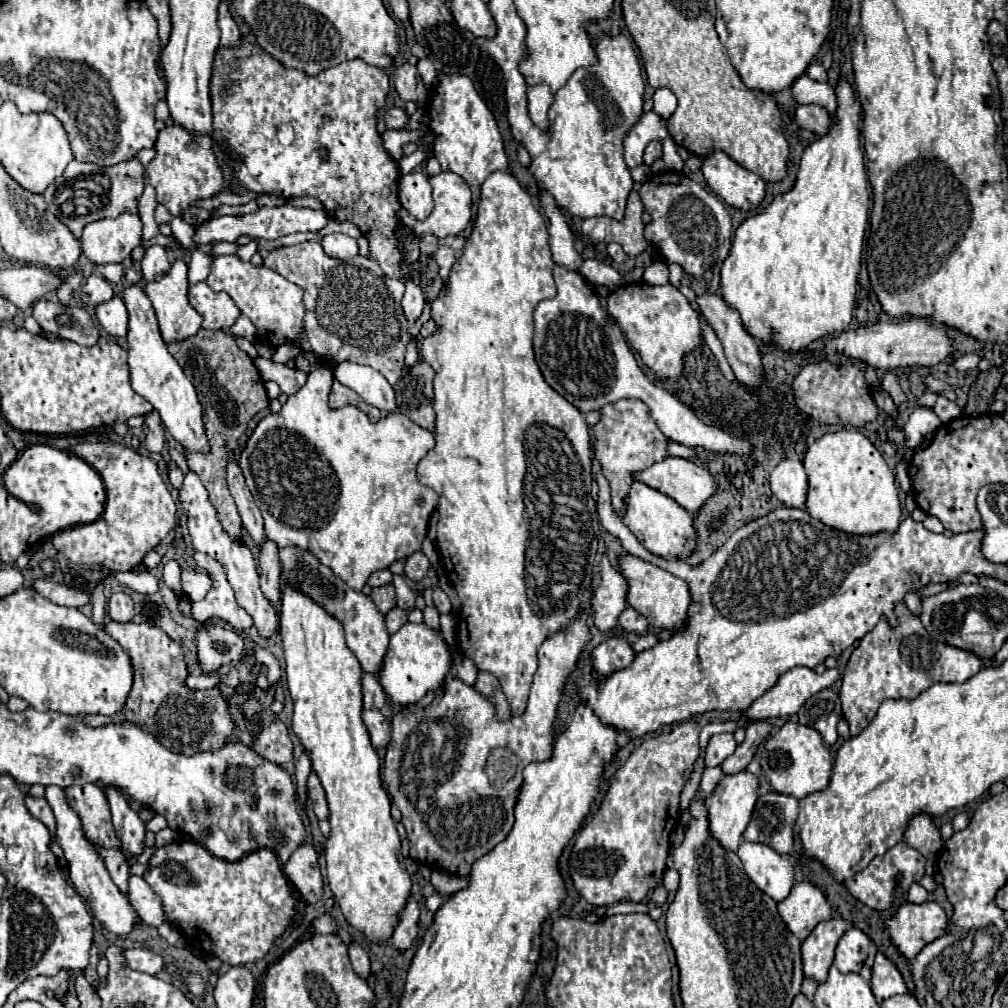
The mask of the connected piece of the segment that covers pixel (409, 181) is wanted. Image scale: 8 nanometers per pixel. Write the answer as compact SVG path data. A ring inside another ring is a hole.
M409 172L409 174L401 176L399 200L401 200L401 206L417 220L427 218L433 210L433 198L431 198L431 186L429 186L427 174Z

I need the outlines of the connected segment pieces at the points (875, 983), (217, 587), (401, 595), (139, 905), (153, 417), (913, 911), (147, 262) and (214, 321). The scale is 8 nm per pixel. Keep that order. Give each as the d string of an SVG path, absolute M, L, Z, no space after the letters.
M877 952L871 972L873 972L871 990L873 990L877 1000L907 992L907 986L905 986L905 980L903 980L901 972L897 970L897 966L883 952Z
M195 552L193 558L213 578L213 590L201 602L193 602L193 618L197 622L205 622L209 618L219 616L233 630L251 628L253 618L237 604L233 588L229 586L227 576L223 574L223 566L219 566L219 562L215 562L213 558L207 558L207 554Z
M395 574L393 576L393 584L395 584L395 590L397 590L397 606L401 610L413 610L415 608L415 594L413 590L407 586L405 582L405 576L403 574Z
M129 876L129 902L137 910L141 922L147 926L161 926L167 922L161 898L151 890L151 886L141 876Z
M153 410L145 416L145 426L147 426L147 436L145 436L145 444L149 448L149 452L161 452L163 444L165 444L165 428L161 424L161 416Z
M905 902L885 920L885 928L901 954L907 960L913 960L927 942L933 942L947 932L947 914L937 902Z
M151 246L147 248L143 260L141 260L141 268L143 268L143 278L145 282L151 282L155 278L161 278L163 274L167 274L167 270L171 268L169 260L167 260L167 252L163 246Z
M205 282L189 286L191 306L203 314L203 328L229 330L241 316L241 310L225 292L213 292Z

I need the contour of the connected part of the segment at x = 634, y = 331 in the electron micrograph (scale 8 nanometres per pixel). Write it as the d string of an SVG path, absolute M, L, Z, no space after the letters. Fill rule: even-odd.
M623 284L607 296L607 310L617 320L627 344L639 352L657 380L679 380L685 370L685 356L705 344L699 314L673 284Z

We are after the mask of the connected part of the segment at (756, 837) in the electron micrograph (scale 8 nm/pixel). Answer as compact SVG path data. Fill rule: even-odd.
M769 792L761 796L755 804L751 822L743 838L749 842L767 844L779 854L791 854L797 802L797 798L779 792Z

